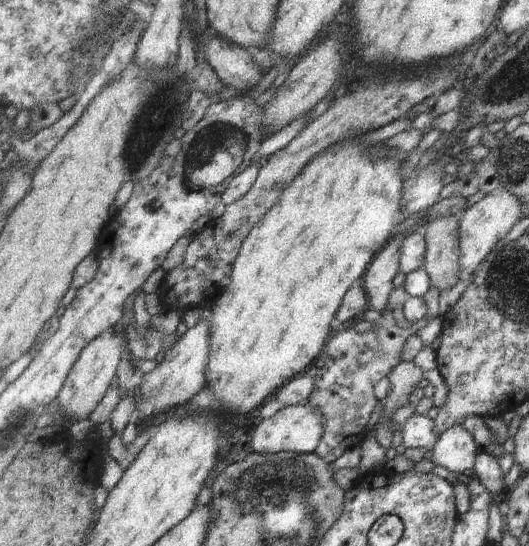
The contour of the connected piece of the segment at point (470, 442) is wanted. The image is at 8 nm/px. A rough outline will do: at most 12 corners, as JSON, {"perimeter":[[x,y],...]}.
{"perimeter":[[462,425],[442,434],[428,457],[465,479],[480,451]]}

